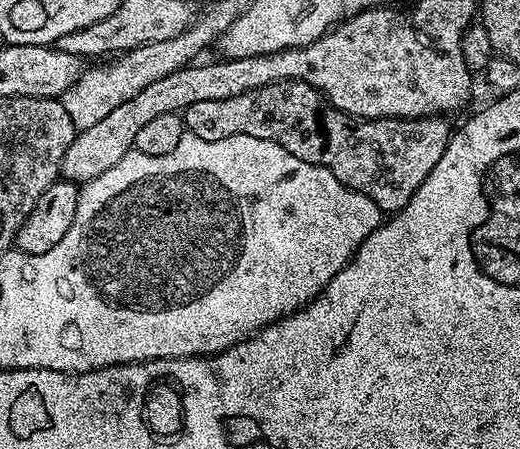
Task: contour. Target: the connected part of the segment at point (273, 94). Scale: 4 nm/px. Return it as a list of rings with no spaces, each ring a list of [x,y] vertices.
[[[276,81],[267,87],[255,87],[255,91],[243,91],[243,95],[231,95],[231,99],[206,99],[200,101],[200,103],[191,103],[191,107],[187,107],[183,111],[183,120],[186,130],[199,135],[199,139],[214,141],[215,139],[231,139],[231,135],[251,135],[255,139],[267,139],[271,143],[281,145],[287,151],[291,151],[291,155],[295,155],[307,163],[327,167],[331,171],[331,175],[335,175],[335,179],[339,179],[339,183],[343,183],[347,187],[370,197],[381,208],[382,214],[385,215],[392,215],[403,207],[407,207],[411,195],[421,186],[423,179],[427,179],[427,175],[431,175],[431,167],[435,167],[435,163],[439,163],[439,159],[443,155],[451,136],[451,128],[449,129],[448,123],[445,122],[448,120],[441,115],[436,117],[380,117],[374,121],[353,120],[334,105],[330,105],[328,100],[321,96],[318,89],[311,87],[305,81]]]

